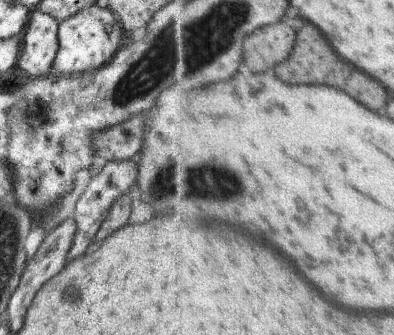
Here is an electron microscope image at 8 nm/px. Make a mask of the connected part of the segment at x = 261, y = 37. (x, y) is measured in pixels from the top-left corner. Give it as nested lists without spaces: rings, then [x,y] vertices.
[[[285,22],[277,26],[267,26],[265,30],[259,30],[245,40],[247,64],[251,66],[251,54],[255,56],[261,54],[261,58],[255,60],[255,66],[251,66],[251,70],[263,72],[269,66],[289,59],[297,49],[297,40],[297,32]]]

